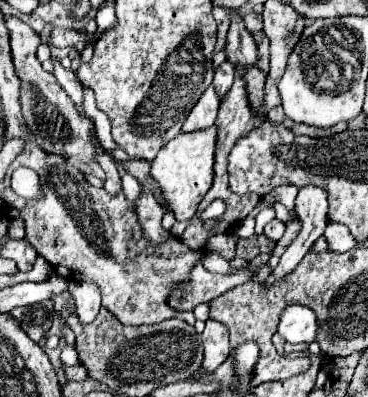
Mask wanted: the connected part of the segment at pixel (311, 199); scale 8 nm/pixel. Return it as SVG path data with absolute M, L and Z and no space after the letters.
M306 186L296 196L296 214L302 224L300 234L282 254L280 264L274 268L274 274L268 276L266 286L274 284L276 280L288 276L304 258L304 254L312 248L312 244L324 234L326 228L326 212L328 212L328 196L326 190L316 186Z

